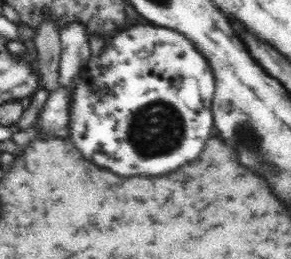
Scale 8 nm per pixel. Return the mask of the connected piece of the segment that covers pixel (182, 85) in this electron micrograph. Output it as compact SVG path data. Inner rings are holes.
M135 25L135 27L119 32L106 41L103 51L98 56L92 55L82 67L81 73L74 79L71 88L71 96L73 96L71 100L73 101L71 101L71 115L69 115L68 137L73 139L75 147L79 151L83 151L85 159L91 159L91 163L99 163L99 167L107 167L109 171L115 171L121 177L127 177L127 175L155 175L155 177L159 177L159 175L171 173L171 171L179 169L181 165L197 159L199 153L203 151L207 139L211 137L211 128L215 119L212 109L215 87L214 72L205 55L182 32L165 26Z

